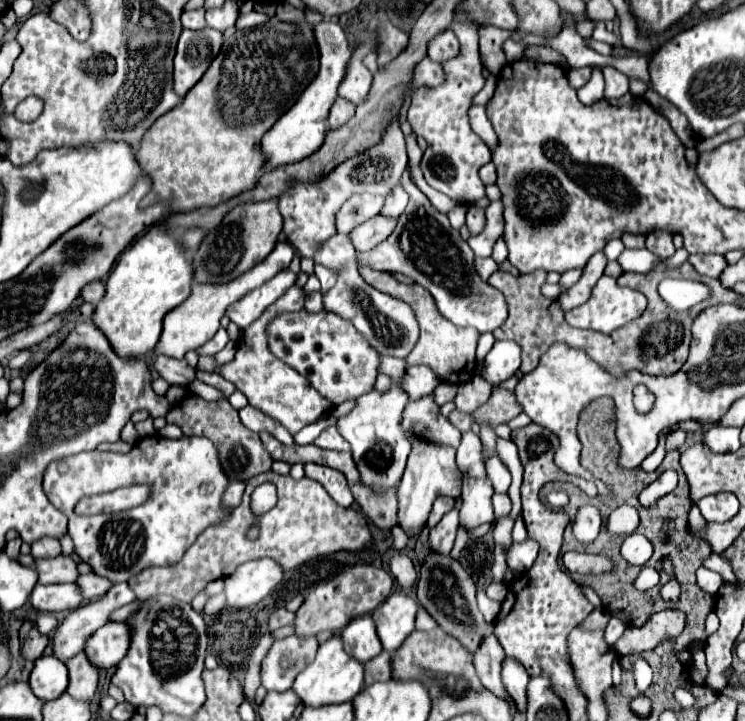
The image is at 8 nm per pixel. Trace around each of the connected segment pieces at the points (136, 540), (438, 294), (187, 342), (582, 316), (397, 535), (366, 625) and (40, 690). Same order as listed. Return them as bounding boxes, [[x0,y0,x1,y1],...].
[[43,435,229,585],[357,171,507,333],[155,243,295,359],[565,275,647,334],[392,527,409,551],[341,615,383,663],[29,655,69,701]]

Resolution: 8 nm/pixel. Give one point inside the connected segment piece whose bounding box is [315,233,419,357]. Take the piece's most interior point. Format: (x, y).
(390, 326)

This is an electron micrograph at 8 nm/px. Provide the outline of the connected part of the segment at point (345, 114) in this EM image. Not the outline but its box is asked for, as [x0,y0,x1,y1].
[329,97,355,127]

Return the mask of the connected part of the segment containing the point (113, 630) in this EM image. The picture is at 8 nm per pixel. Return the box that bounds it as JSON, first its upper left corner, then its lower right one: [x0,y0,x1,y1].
[85,623,131,669]

